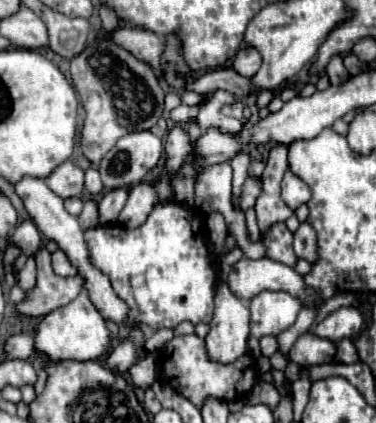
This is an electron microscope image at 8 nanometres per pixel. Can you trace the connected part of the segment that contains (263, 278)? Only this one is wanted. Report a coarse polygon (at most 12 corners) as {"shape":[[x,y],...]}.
{"shape":[[268,257],[240,259],[230,291],[250,301],[260,291],[286,291],[304,307],[322,293],[292,267]]}

